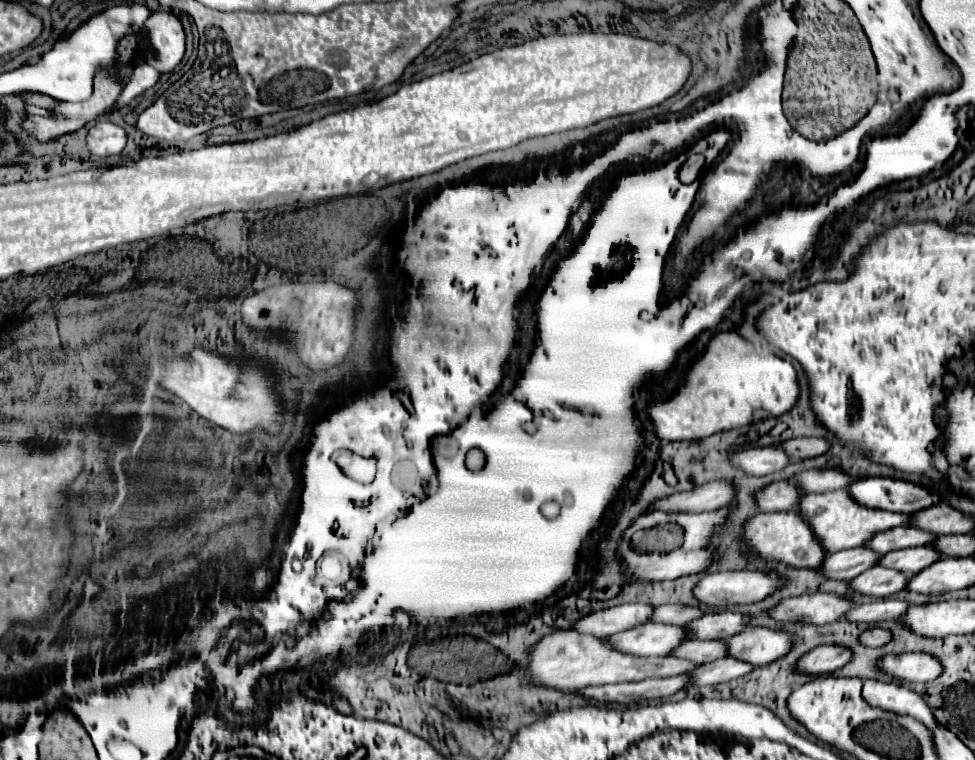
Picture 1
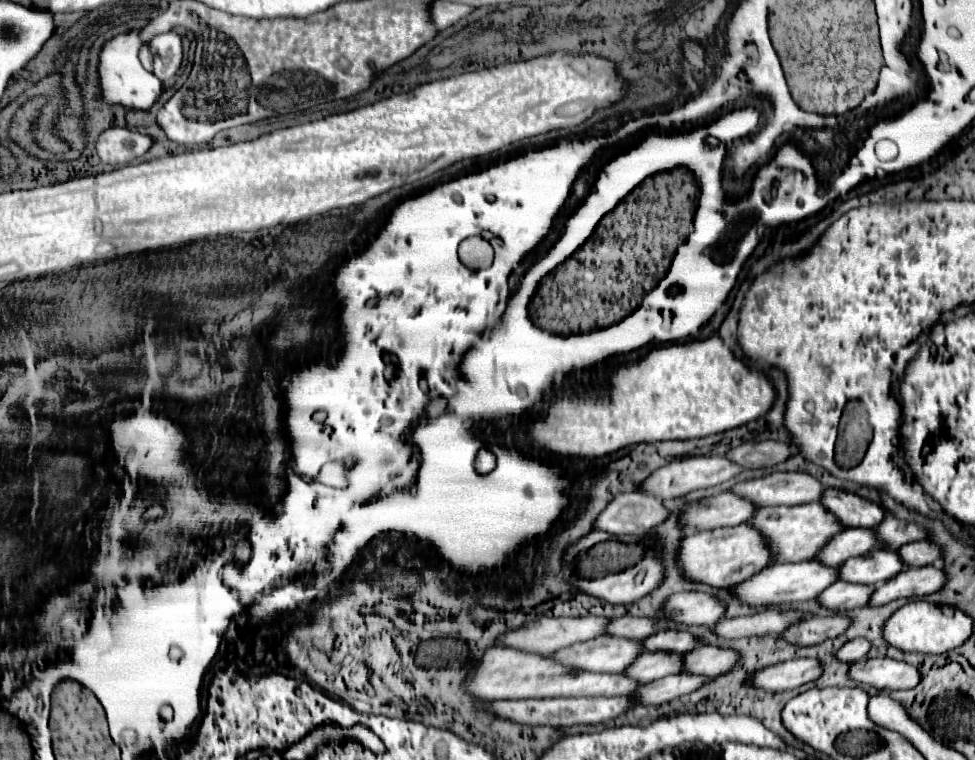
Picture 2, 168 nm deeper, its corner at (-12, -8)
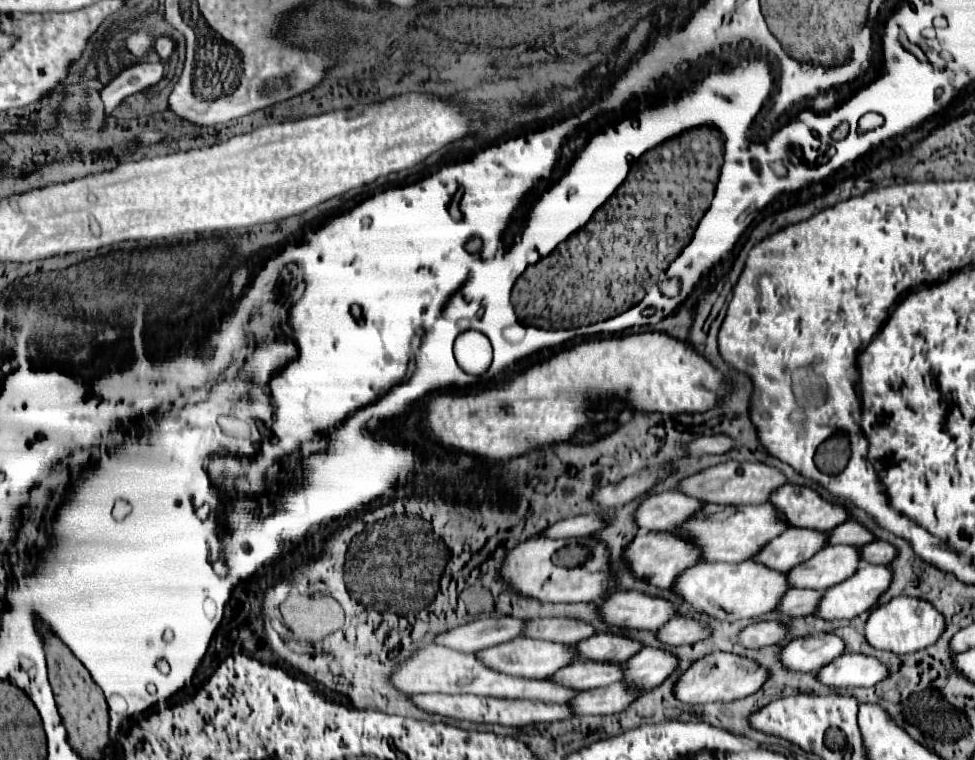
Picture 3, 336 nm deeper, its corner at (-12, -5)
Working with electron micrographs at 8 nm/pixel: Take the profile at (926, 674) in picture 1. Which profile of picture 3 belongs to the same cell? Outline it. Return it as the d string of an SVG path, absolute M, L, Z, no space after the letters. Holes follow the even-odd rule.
M844 653L818 671L818 679L830 687L874 687L890 677L890 669L870 655Z

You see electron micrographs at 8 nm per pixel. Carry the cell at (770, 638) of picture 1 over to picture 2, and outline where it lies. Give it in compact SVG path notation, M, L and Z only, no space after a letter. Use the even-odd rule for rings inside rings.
M696 646L684 654L684 674L718 676L728 672L736 664L736 652L716 646Z

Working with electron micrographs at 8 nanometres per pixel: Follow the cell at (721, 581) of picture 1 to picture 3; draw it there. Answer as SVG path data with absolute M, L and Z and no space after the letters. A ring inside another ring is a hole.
M618 589L608 601L600 605L604 621L612 625L624 625L630 629L660 629L670 619L678 617L676 605L662 597L652 597L640 591Z

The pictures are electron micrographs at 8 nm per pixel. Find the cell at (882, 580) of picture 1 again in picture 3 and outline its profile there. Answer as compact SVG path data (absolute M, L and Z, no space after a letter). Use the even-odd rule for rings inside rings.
M792 589L792 593L788 593L788 597L784 599L784 605L780 605L780 613L790 615L790 617L812 615L816 613L822 597L824 597L824 591Z

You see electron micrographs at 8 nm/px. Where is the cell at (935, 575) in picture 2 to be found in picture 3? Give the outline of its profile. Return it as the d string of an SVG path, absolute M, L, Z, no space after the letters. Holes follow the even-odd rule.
M862 565L856 577L834 585L824 591L826 597L820 601L818 617L834 619L852 619L876 605L882 593L888 591L892 583L892 569L884 565Z

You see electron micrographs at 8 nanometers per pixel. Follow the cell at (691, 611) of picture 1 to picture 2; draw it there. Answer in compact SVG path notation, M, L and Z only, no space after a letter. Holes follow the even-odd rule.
M624 616L624 618L612 618L608 624L612 624L612 628L608 628L606 636L624 636L624 638L632 638L632 640L646 638L658 630L654 620L650 620L650 618Z

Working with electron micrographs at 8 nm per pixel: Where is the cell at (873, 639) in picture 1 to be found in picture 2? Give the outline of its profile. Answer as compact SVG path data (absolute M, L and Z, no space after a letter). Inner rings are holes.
M854 638L854 640L848 640L840 646L840 650L834 654L840 662L854 662L854 660L860 660L868 654L870 650L870 642L864 640L864 638Z

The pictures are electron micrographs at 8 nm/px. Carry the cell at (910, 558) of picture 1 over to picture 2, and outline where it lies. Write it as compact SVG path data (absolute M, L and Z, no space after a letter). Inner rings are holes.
M870 552L868 556L860 556L860 560L844 560L844 564L840 564L840 580L878 586L896 576L900 570L902 562L896 552Z

